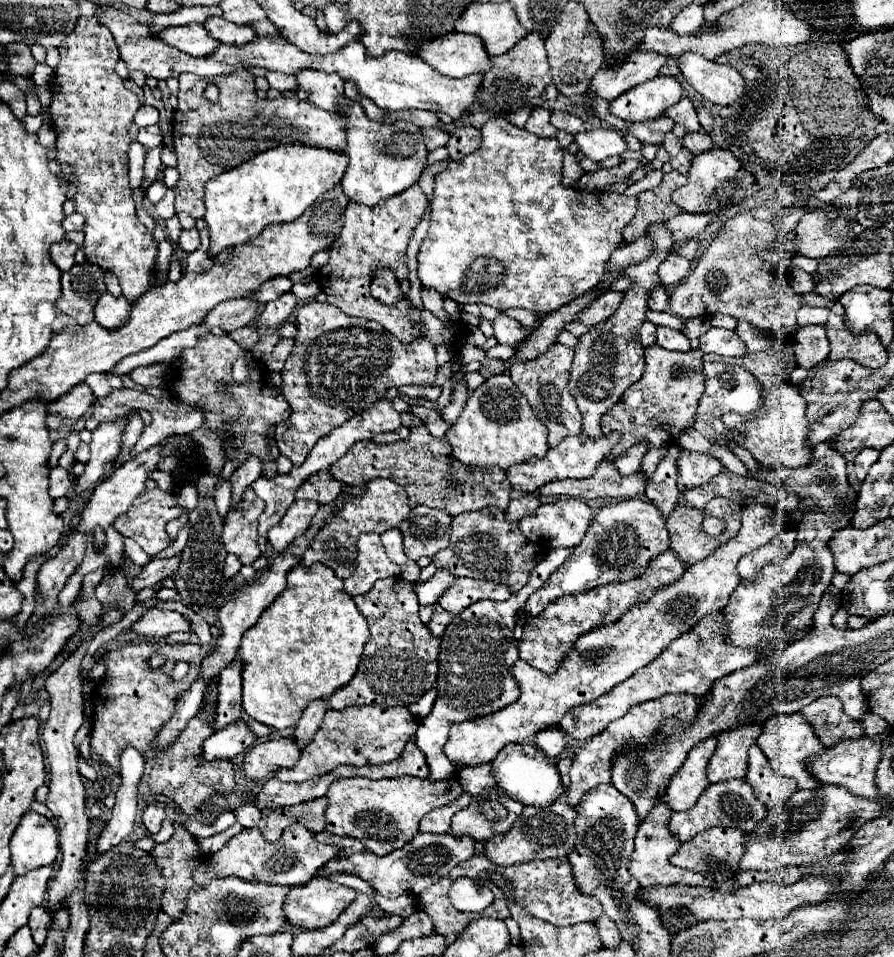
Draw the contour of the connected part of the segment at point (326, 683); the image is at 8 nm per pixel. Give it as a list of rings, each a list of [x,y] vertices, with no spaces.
[[[325,564],[295,566],[287,574],[287,588],[279,600],[271,604],[257,624],[249,628],[241,640],[239,660],[243,660],[243,710],[249,718],[273,728],[285,730],[295,726],[313,700],[331,698],[339,688],[347,686],[357,672],[363,648],[369,640],[369,628],[353,598],[343,592],[343,582]]]

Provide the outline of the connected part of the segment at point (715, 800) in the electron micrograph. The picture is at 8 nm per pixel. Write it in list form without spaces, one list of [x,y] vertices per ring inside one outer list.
[[[745,778],[725,780],[725,782],[711,784],[701,794],[699,802],[691,810],[673,812],[673,816],[669,820],[669,828],[671,828],[671,834],[675,834],[681,842],[685,842],[685,840],[691,840],[699,832],[713,828],[713,826],[731,826],[731,828],[739,828],[745,832],[753,832],[757,828],[757,824],[765,818],[765,814],[767,814],[767,808],[763,806],[763,802],[757,800],[751,784]]]

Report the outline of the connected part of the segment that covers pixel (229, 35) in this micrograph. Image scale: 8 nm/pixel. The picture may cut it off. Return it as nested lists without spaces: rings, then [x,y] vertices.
[[[209,18],[209,20],[203,22],[203,28],[207,28],[211,38],[219,40],[221,44],[241,46],[241,44],[247,44],[255,38],[255,32],[247,24],[237,26],[237,24],[231,24],[231,22],[223,20],[223,18]]]

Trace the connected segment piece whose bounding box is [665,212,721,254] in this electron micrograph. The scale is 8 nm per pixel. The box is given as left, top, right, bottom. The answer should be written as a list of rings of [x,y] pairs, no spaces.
[[[681,212],[679,216],[669,218],[667,230],[673,234],[673,246],[669,254],[675,254],[679,246],[689,242],[693,236],[703,232],[709,224],[713,224],[719,218],[721,212],[705,212],[705,214],[691,214],[691,212]]]

